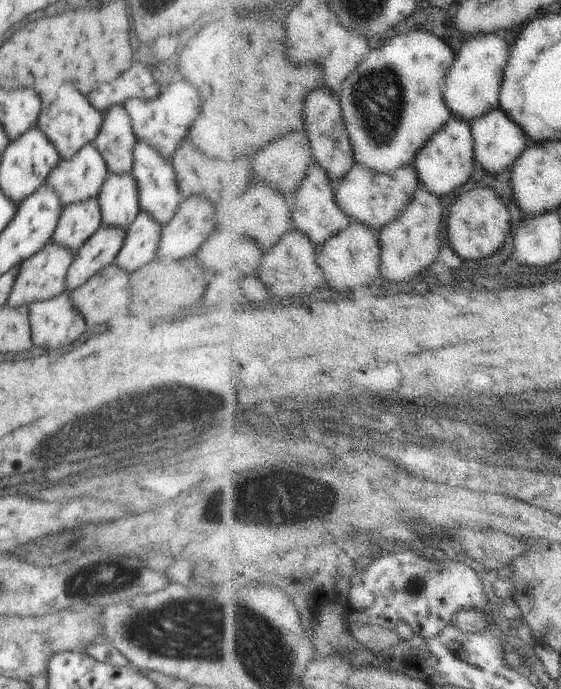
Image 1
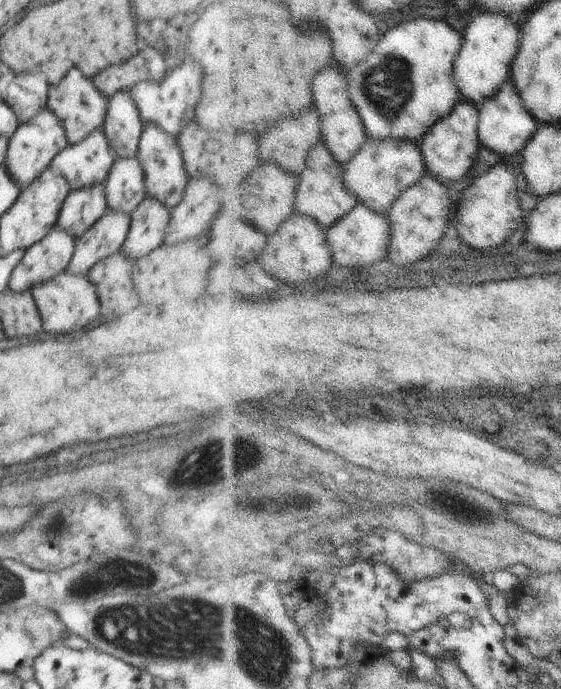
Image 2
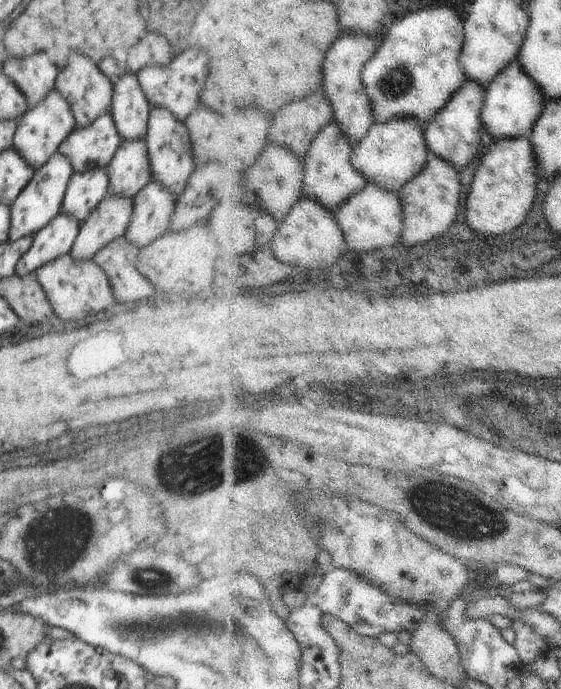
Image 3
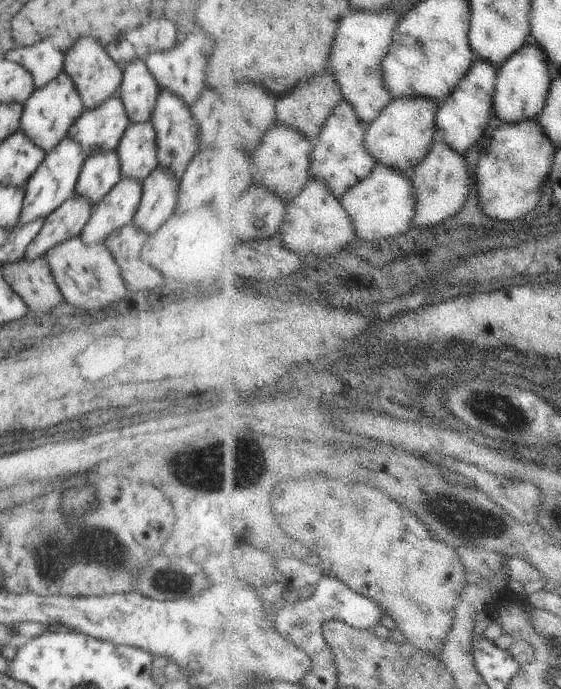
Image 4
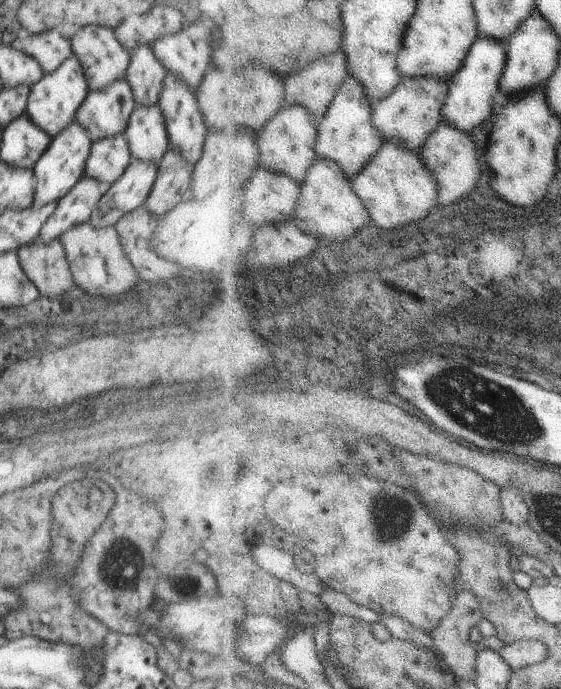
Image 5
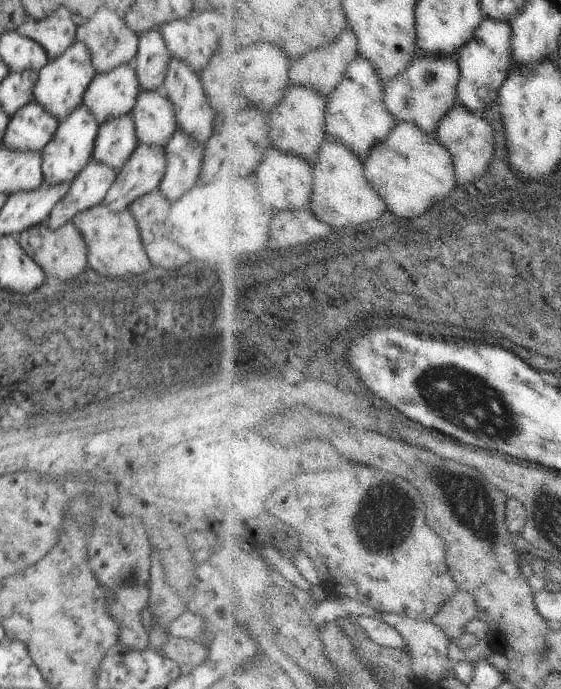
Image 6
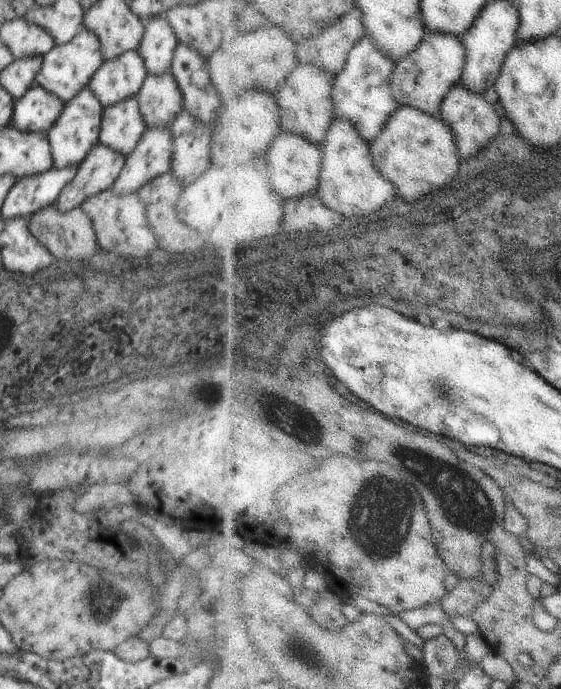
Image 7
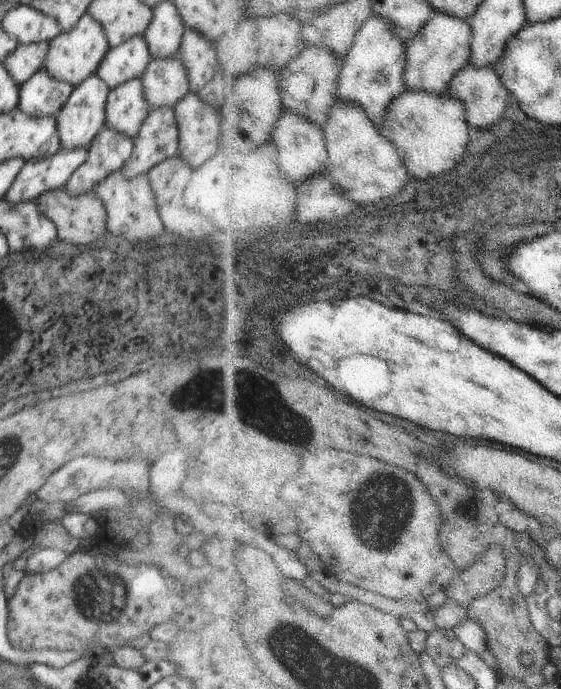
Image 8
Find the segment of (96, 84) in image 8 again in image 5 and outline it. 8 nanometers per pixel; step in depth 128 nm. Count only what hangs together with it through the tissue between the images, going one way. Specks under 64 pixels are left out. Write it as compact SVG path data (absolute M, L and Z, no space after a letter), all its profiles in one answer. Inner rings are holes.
M73 120L62 132L59 132L56 138L50 141L48 148L45 149L44 154L35 162L32 168L35 176L32 204L34 208L58 202L84 177L85 164L93 142L87 135L86 129L75 122L76 120Z

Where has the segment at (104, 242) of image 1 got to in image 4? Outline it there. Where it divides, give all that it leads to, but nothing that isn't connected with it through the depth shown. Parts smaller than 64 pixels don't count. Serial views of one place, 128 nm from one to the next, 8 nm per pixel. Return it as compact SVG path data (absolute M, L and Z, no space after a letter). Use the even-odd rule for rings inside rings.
M122 179L93 208L87 225L79 237L84 244L99 244L114 232L133 222L141 201L143 182L134 179Z

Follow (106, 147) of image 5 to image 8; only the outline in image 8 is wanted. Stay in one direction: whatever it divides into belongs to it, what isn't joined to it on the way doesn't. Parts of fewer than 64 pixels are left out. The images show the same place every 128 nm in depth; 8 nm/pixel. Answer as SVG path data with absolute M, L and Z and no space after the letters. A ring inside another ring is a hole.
M141 78L126 80L124 84L109 91L106 102L105 127L135 139L142 124L151 112L148 100L144 98Z

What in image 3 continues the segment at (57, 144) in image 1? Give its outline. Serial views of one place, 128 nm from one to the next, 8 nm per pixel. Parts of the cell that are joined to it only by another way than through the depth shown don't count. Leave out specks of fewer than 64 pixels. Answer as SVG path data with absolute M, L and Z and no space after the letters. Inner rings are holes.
M72 52L68 58L68 64L59 70L54 89L60 92L60 96L64 96L64 100L68 100L70 110L76 118L76 127L84 128L84 126L90 126L94 120L97 120L100 114L109 112L114 84L110 82L110 78L106 74L102 74L96 68L96 64L90 62L90 58L84 58L78 52Z

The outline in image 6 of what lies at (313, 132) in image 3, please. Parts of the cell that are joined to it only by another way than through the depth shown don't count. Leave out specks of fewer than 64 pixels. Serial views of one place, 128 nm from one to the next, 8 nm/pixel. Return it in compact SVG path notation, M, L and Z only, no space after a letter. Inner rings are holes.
M350 26L345 33L329 47L323 47L308 53L303 59L298 60L291 68L292 86L305 86L316 89L322 96L330 100L335 90L343 83L352 63L360 56L360 41L354 29Z

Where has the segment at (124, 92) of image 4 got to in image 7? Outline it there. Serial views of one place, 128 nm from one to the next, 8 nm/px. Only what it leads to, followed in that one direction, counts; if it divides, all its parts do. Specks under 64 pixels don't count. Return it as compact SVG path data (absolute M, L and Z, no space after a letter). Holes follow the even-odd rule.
M166 14L152 16L147 20L138 52L144 60L148 74L169 72L178 46L178 38L174 34Z

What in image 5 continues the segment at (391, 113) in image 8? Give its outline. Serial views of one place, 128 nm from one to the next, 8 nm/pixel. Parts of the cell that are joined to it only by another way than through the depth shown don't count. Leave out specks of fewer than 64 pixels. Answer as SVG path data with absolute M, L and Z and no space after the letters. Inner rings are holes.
M386 141L379 155L352 181L371 212L372 228L404 228L406 224L424 220L439 202L437 178L421 160L421 154L393 141Z

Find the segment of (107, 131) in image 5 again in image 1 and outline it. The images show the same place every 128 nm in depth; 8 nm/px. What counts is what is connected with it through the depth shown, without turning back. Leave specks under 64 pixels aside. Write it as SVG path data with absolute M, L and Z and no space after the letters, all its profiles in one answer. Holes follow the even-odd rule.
M94 144L84 145L69 161L64 161L63 159L52 169L52 172L48 175L45 180L45 184L52 187L55 193L58 195L63 208L66 205L72 203L81 203L85 200L94 198L100 192L104 181L109 177L108 167L104 162L102 156L98 152L98 149Z

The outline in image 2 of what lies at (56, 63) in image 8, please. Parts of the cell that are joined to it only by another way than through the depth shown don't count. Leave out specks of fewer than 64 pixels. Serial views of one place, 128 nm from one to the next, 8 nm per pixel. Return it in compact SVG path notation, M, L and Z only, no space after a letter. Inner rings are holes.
M44 108L34 118L20 124L16 132L9 138L3 164L13 182L18 187L24 188L50 168L52 159L68 144L64 129L57 116Z

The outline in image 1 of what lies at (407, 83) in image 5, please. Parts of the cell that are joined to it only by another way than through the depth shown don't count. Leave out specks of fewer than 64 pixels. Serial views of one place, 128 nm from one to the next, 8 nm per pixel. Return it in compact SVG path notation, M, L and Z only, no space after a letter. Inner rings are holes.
M357 162L351 174L337 186L339 205L352 221L360 221L382 233L411 206L421 184L415 164L397 171L395 175L381 175Z

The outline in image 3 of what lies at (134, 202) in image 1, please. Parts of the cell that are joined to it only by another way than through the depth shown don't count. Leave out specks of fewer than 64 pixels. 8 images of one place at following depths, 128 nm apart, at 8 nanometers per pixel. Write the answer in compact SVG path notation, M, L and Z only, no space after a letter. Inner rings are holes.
M145 138L123 141L106 170L111 194L136 196L152 179Z

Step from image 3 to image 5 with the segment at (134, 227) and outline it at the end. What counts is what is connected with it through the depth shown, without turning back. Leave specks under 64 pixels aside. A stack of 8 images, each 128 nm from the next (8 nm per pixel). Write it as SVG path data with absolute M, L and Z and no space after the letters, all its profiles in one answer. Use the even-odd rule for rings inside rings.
M166 151L157 164L157 175L142 204L150 215L160 218L189 197L194 165L187 163L176 151Z

